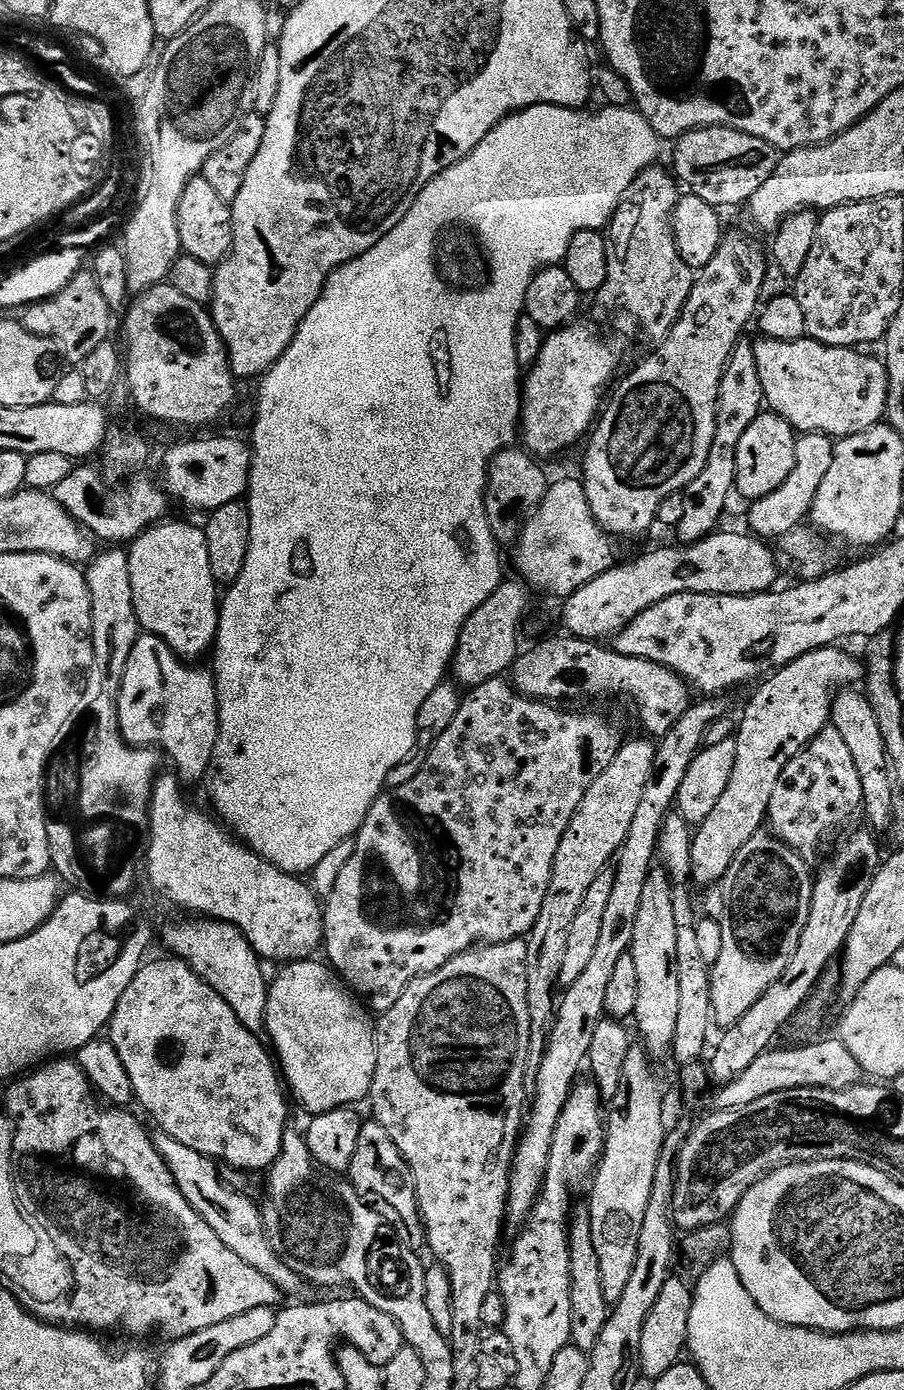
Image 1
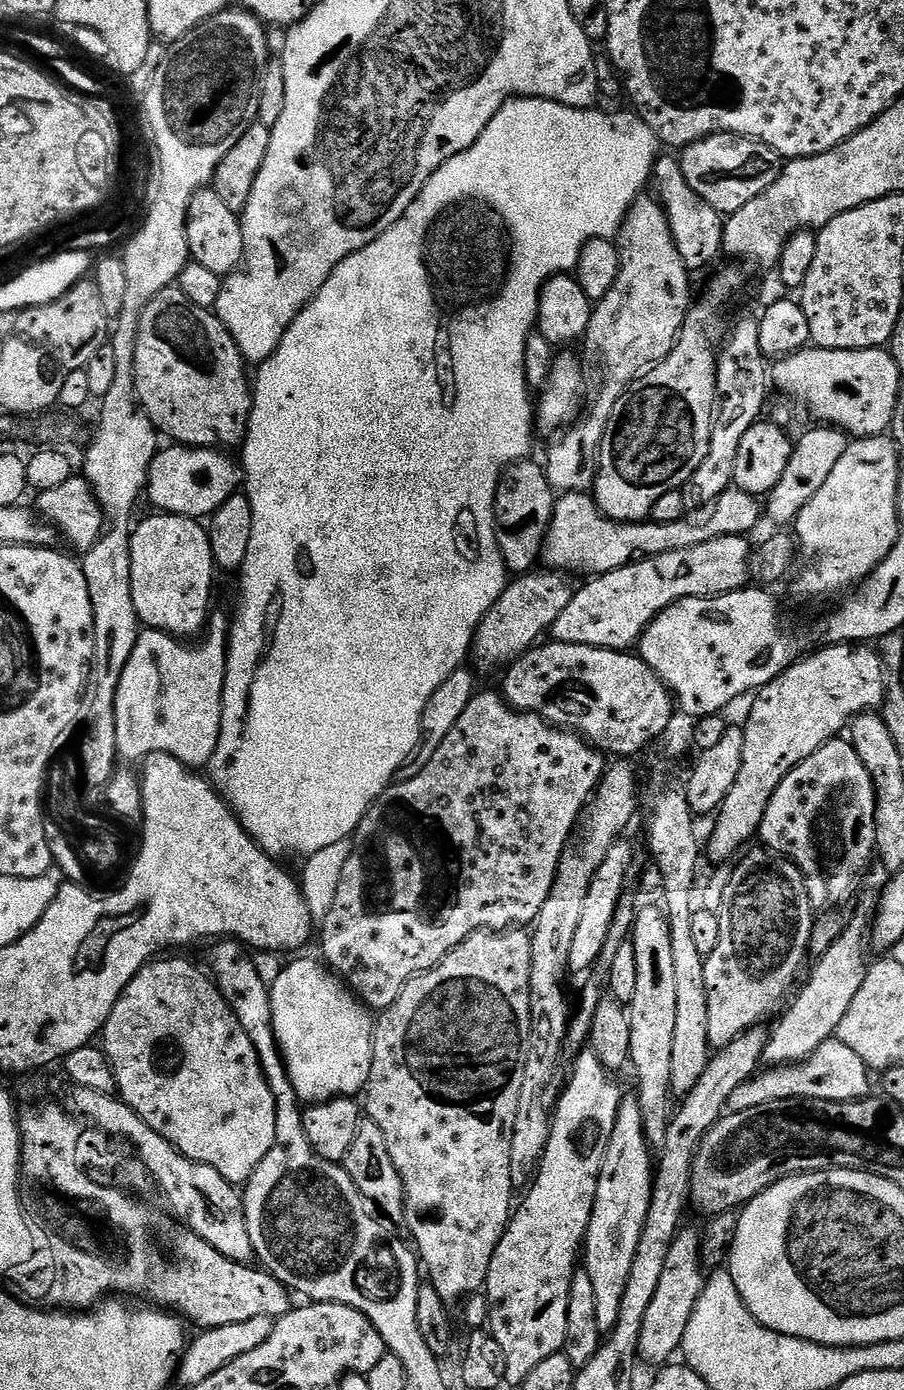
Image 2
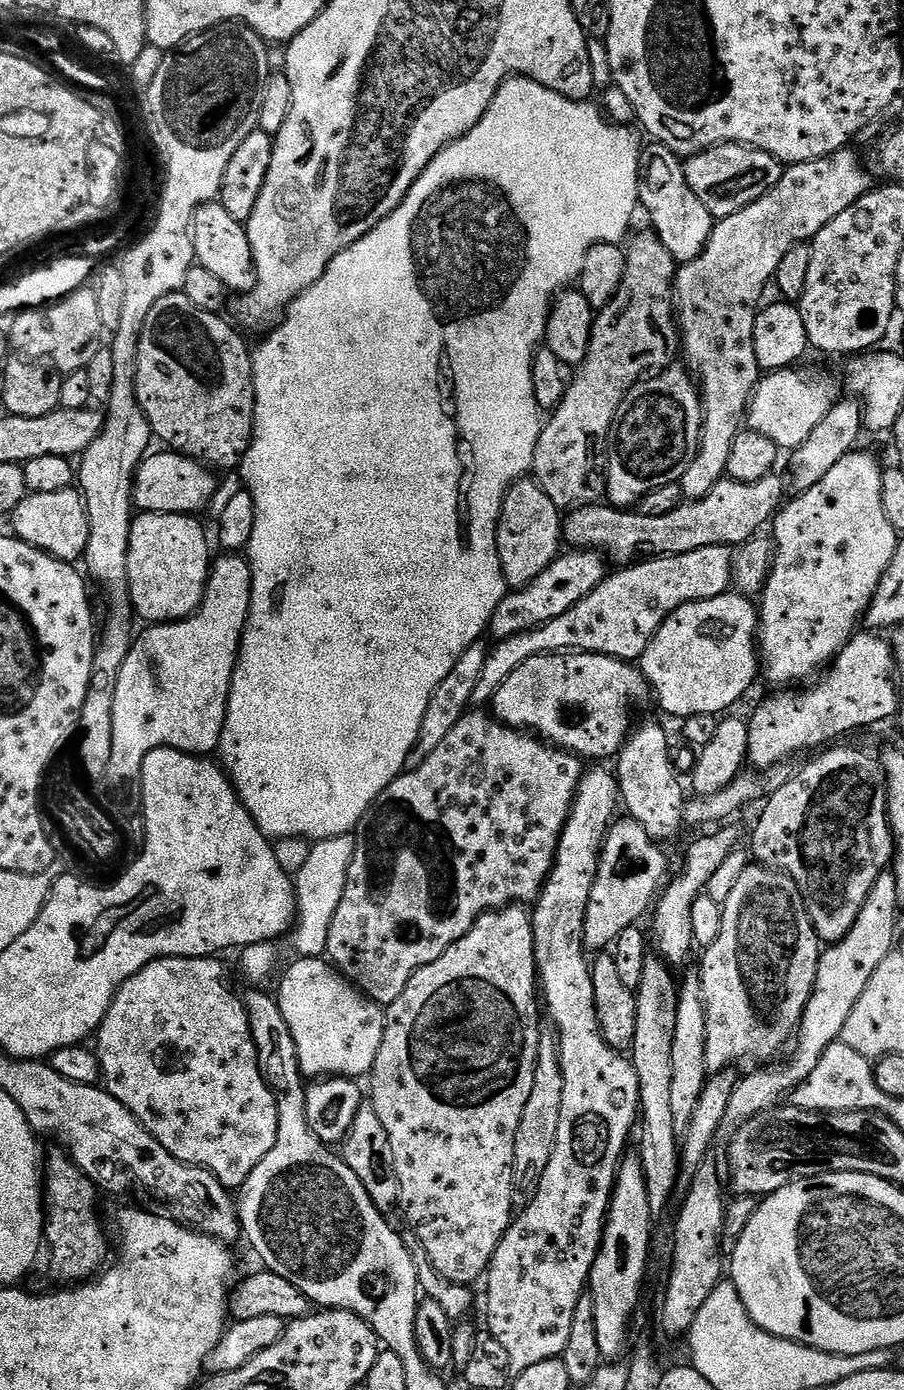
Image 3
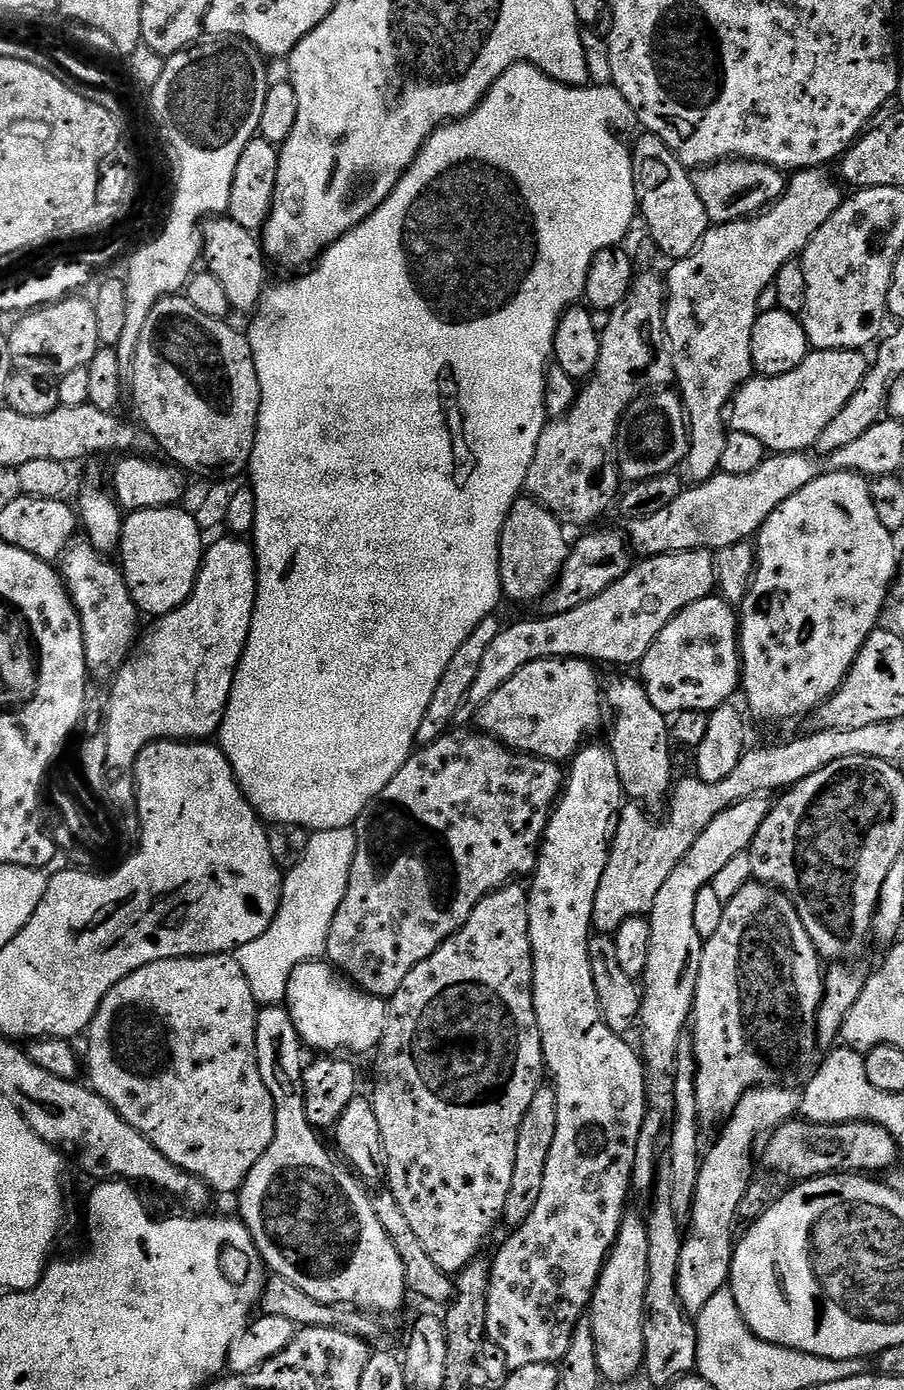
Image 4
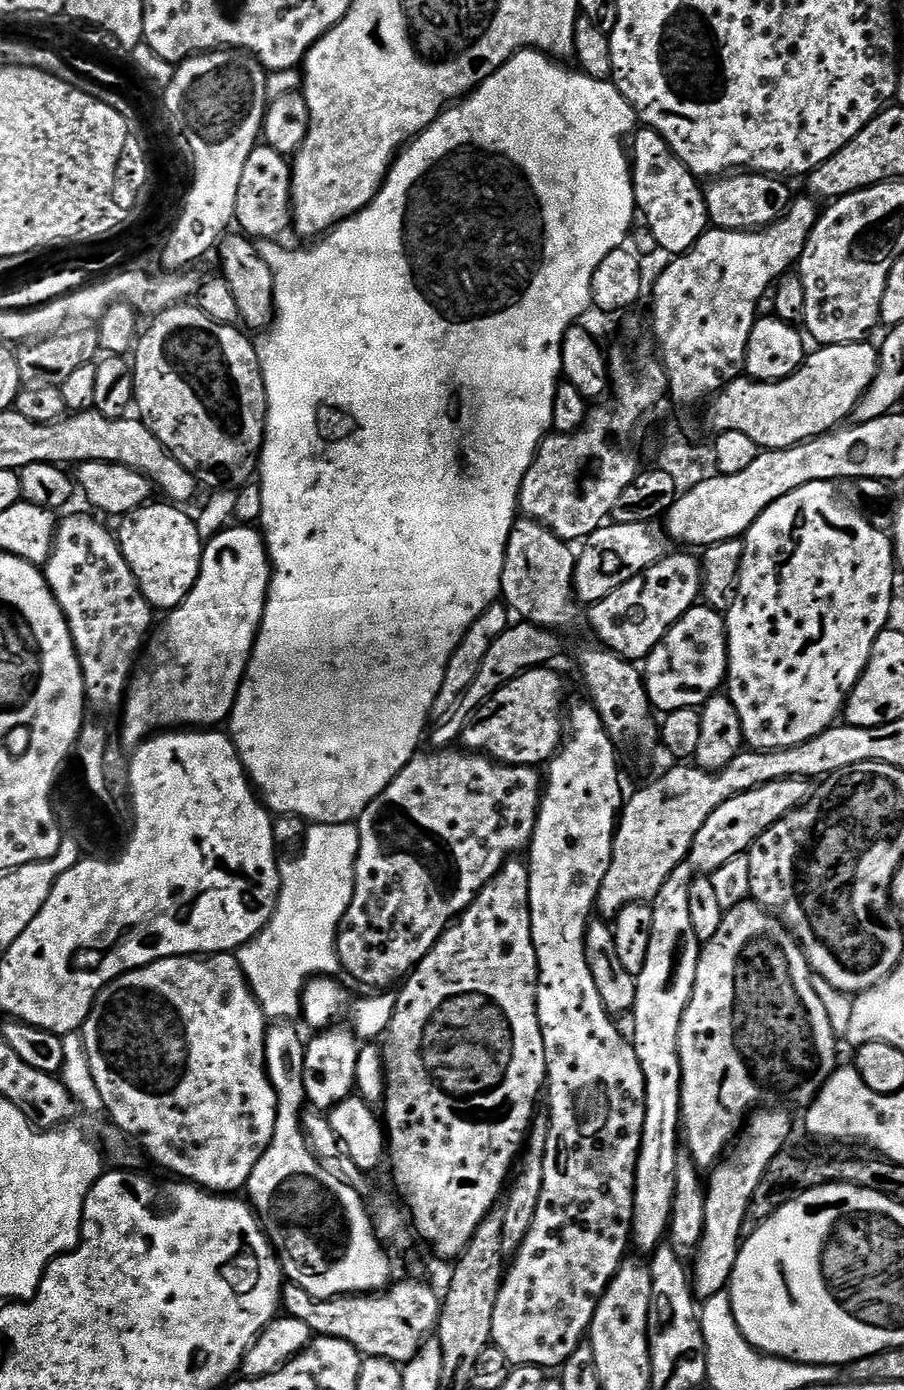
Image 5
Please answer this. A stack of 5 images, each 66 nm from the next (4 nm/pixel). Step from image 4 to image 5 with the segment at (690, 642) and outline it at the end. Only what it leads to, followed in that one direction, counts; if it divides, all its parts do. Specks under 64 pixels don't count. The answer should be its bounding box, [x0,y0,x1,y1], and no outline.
[643,606,728,714]

